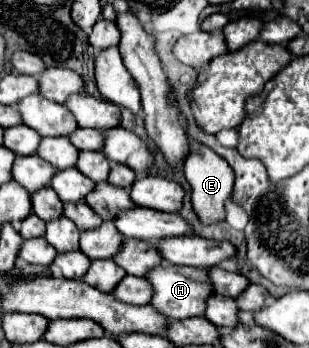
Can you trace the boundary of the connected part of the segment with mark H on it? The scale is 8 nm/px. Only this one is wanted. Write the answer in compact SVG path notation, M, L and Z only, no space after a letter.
M167 264L165 266L155 266L145 274L147 282L153 286L153 298L151 298L151 306L167 316L169 320L181 320L187 316L203 316L203 300L207 300L207 296L213 294L211 284L207 284L207 274L201 268L189 268L189 266L173 266Z

